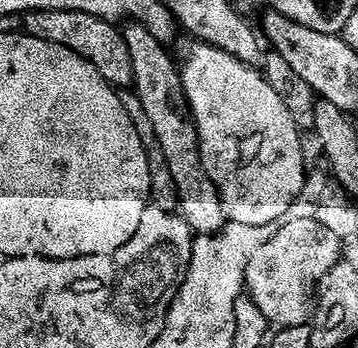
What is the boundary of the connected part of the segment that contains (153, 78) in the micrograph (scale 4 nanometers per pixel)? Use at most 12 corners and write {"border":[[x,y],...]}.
{"border":[[121,29],[140,98],[198,234],[224,202],[202,165],[179,65],[152,30]]}

